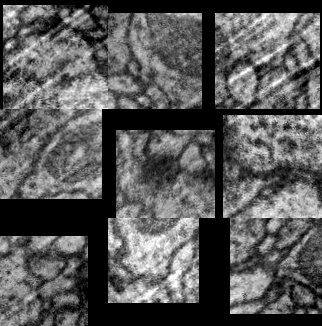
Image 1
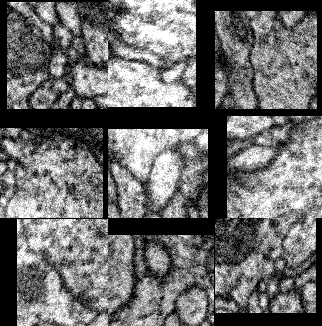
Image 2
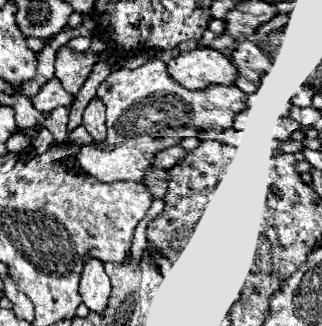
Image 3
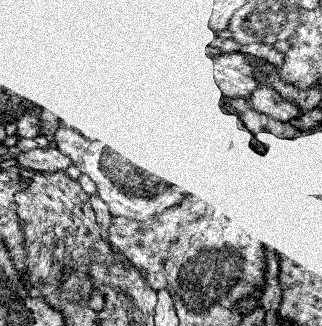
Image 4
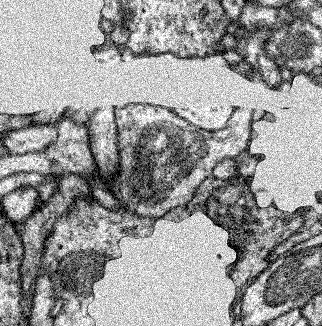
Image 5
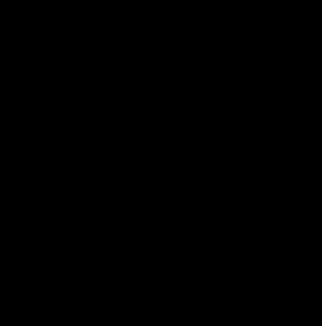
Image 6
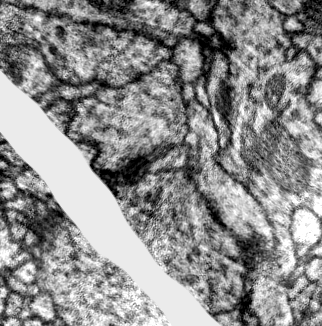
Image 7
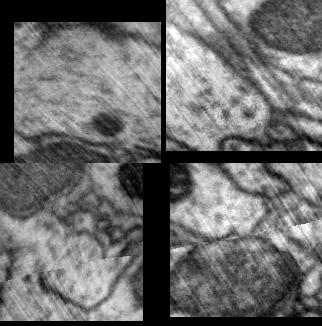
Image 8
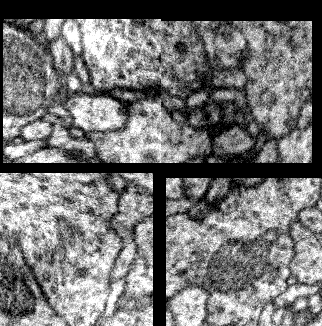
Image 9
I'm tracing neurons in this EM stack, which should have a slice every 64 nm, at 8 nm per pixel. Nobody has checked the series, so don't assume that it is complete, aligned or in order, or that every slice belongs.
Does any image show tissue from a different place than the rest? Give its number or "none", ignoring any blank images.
8

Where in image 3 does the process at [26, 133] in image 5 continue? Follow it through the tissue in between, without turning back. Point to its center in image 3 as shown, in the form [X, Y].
[53, 96]

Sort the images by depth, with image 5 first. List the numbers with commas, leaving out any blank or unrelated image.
5, 4, 3, 1, 9, 2, 7

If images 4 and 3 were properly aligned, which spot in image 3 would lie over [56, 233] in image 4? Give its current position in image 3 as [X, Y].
[275, 229]

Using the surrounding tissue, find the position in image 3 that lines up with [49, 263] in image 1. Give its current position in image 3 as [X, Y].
[46, 11]

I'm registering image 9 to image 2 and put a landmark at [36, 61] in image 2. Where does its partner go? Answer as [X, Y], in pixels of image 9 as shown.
[31, 93]

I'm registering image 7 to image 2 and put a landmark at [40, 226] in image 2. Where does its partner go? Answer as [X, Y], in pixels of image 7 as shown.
[107, 320]

